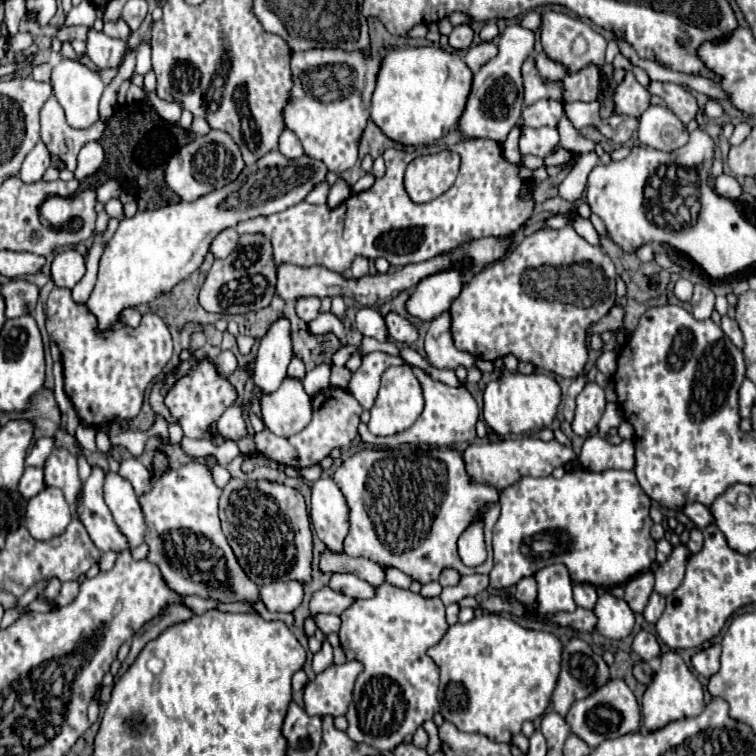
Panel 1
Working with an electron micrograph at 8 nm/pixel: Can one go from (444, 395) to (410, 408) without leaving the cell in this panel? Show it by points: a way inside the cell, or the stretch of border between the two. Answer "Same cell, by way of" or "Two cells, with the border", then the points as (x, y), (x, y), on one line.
Two cells, with the border (406, 430), (420, 417), (425, 404), (420, 381), (415, 377), (411, 365)

